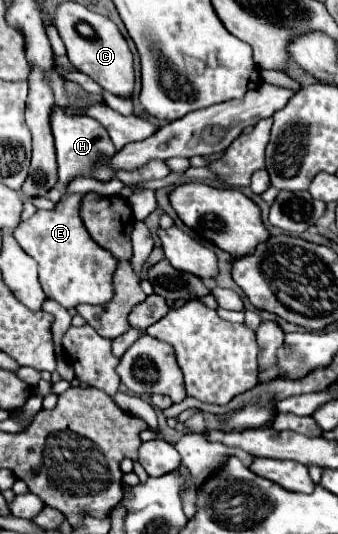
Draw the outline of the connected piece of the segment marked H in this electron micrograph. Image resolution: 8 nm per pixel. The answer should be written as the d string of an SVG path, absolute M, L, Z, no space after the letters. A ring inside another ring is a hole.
M54 107L50 117L52 133L54 133L56 155L58 155L58 183L62 187L68 187L70 181L76 177L94 177L98 181L110 181L114 177L114 171L110 167L96 167L98 161L110 159L116 149L108 137L108 131L92 117L80 115L80 117L70 117L62 110Z

